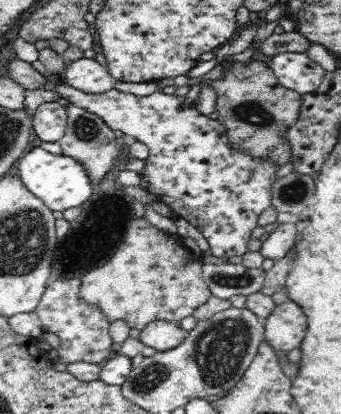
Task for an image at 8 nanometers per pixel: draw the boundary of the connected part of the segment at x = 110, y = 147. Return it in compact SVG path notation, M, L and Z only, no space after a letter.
M59 98L59 103L63 104L67 114L67 125L63 137L58 141L62 148L62 153L71 156L87 170L91 184L99 183L100 179L113 167L119 150L120 140L115 138L113 130L98 115L91 113L65 99Z

